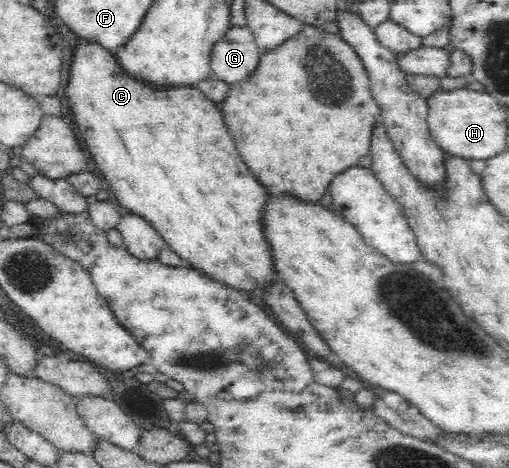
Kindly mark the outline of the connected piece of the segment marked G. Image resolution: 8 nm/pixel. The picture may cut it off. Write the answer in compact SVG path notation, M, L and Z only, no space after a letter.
M232 25L214 43L210 60L211 75L228 84L247 79L257 67L261 52L254 33L247 25Z

